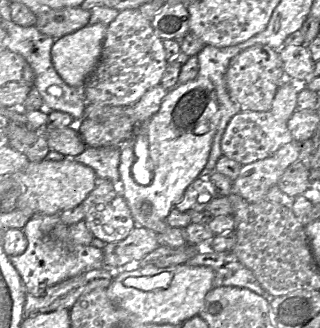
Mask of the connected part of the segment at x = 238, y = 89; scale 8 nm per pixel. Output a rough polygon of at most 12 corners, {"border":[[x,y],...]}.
{"border":[[255,44],[225,73],[241,111],[269,111],[286,80],[278,49]]}

